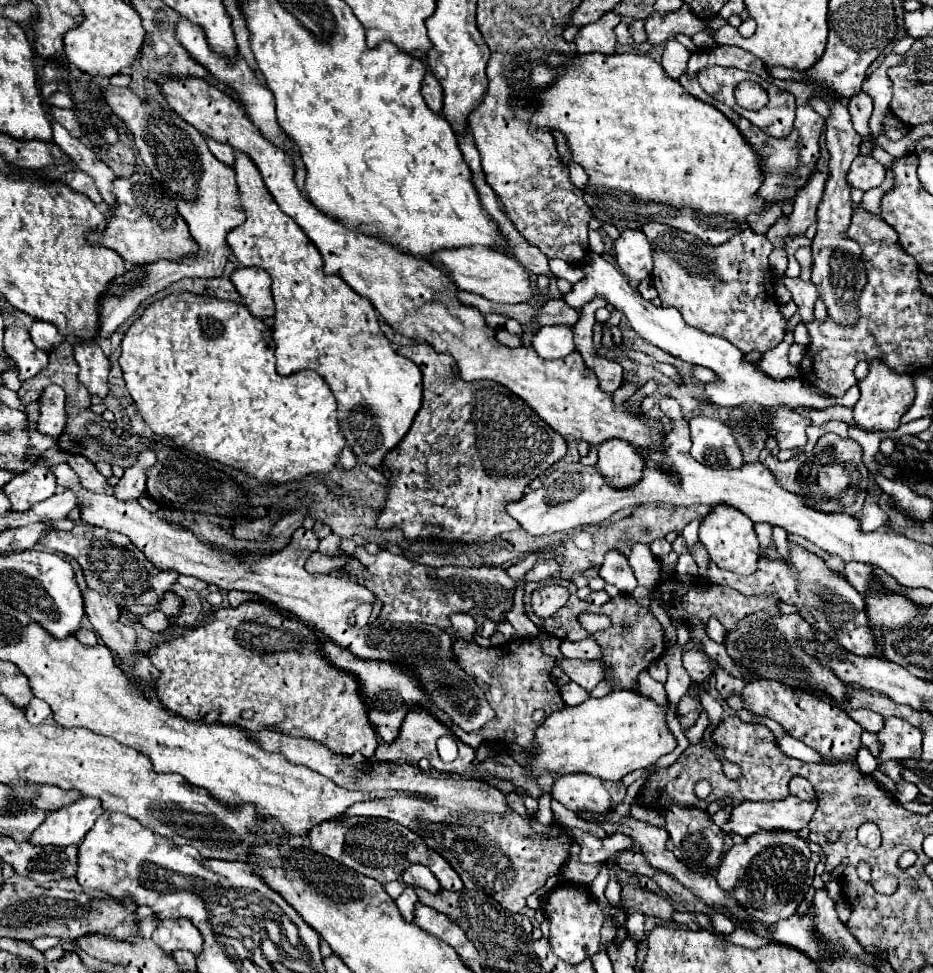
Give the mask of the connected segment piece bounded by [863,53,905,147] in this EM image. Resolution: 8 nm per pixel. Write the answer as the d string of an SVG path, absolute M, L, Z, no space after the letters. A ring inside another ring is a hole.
M890 53L884 59L884 62L877 69L873 71L867 79L865 79L865 85L863 85L863 91L869 93L875 101L875 109L873 109L873 115L871 115L871 137L867 137L865 141L873 143L875 147L875 141L879 137L879 133L883 131L881 129L881 123L885 119L885 115L889 113L889 101L891 101L891 93L893 93L893 87L891 87L891 81L887 77L887 69L889 67L897 66L903 63L905 60L905 54L899 55L895 53Z

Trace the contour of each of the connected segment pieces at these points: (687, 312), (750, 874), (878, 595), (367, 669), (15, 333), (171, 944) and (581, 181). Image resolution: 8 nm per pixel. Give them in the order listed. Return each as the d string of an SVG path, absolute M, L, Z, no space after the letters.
M647 223L641 231L653 249L655 267L651 283L663 307L675 307L687 325L725 337L745 355L751 351L765 353L783 341L787 319L781 315L775 299L773 275L767 261L773 245L765 235L745 229L719 247L711 247L699 237L669 225Z
M757 831L747 837L745 843L733 845L717 871L717 885L733 893L737 905L745 905L745 909L755 909L757 919L769 923L783 921L797 911L805 893L813 885L815 863L811 861L811 851L805 839L799 839L795 831Z
M881 589L869 591L865 595L865 603L875 633L879 633L879 629L901 629L917 615L917 605L913 601Z
M327 637L325 641L321 641L321 653L325 653L325 659L335 669L353 673L353 677L357 677L359 693L365 705L369 705L369 721L373 721L373 729L377 729L377 735L381 737L381 741L391 743L399 733L405 713L409 711L409 705L425 699L425 693L421 693L421 685L417 685L413 677L407 677L405 673L401 673L401 669L397 669L395 665L385 665L385 661L361 661L359 657L353 657L353 653L349 653L347 649L333 645L333 641L329 641Z
M15 325L7 327L5 329L5 351L9 355L13 355L13 359L15 359L21 383L35 377L39 371L43 371L47 367L47 353L37 349L31 343L27 329L21 329Z
M189 919L159 921L157 929L153 931L153 941L167 953L173 953L177 949L187 949L197 955L203 945L199 929Z
M569 163L569 171L571 171L571 183L575 185L575 187L585 187L585 183L587 183L587 175L585 175L585 171L579 167L579 165L575 165L575 163Z

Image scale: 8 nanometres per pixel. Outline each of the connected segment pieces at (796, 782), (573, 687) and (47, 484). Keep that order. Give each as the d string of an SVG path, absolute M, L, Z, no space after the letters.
M793 777L791 783L789 783L789 791L791 791L791 795L795 795L795 797L799 797L803 801L817 801L817 791L803 777Z
M574 681L560 686L559 689L566 706L578 705L590 697L589 692L579 687Z
M51 447L47 449L45 459L37 463L37 467L33 467L27 473L15 475L7 485L3 485L5 495L11 501L11 511L25 511L31 505L49 499L57 487L49 467L67 459L69 459L67 452L61 451L59 447Z

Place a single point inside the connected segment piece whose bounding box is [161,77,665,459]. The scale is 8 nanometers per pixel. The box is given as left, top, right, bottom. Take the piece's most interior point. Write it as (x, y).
(414, 296)

